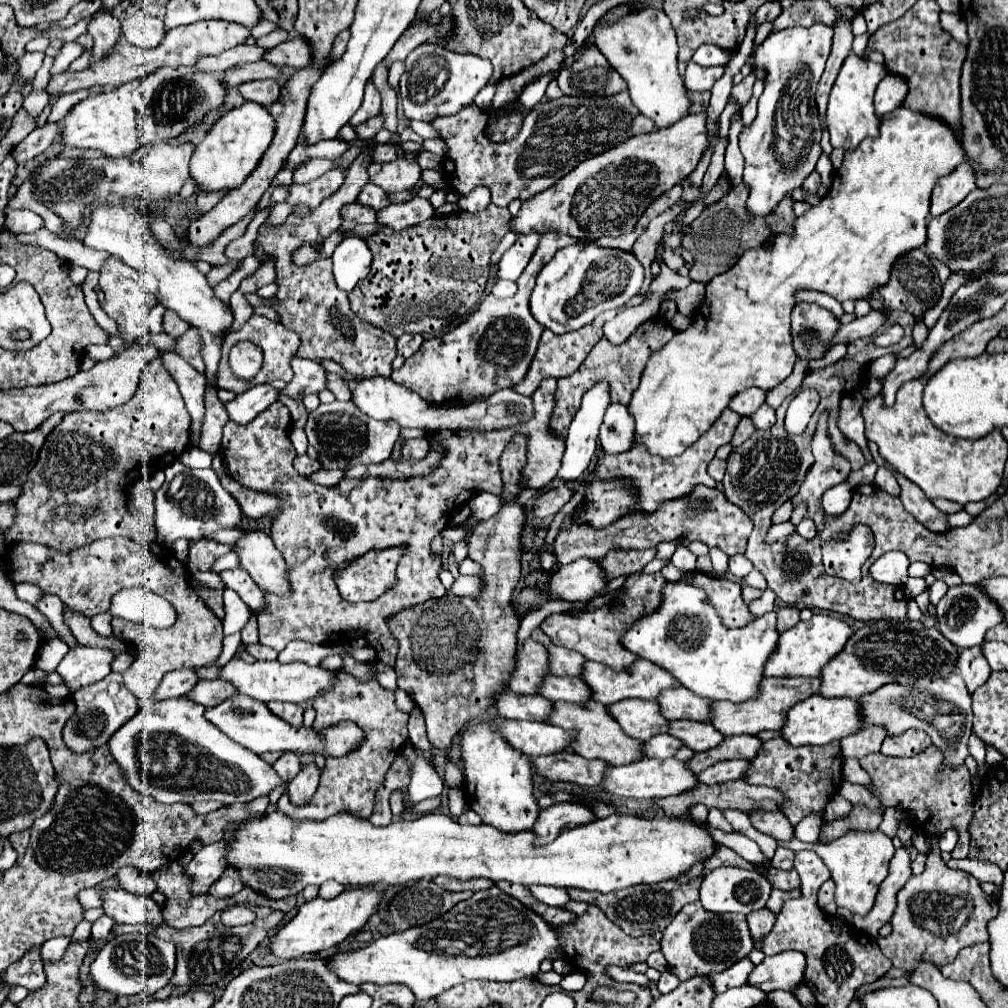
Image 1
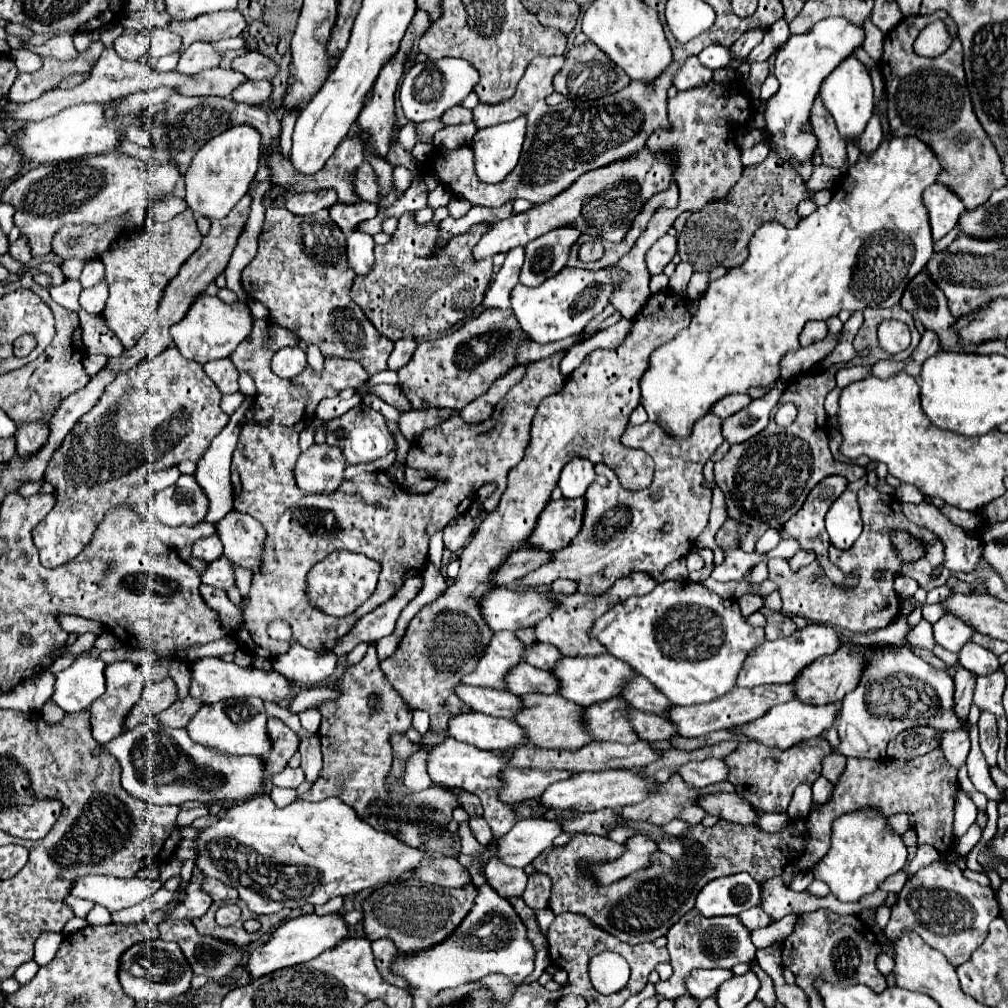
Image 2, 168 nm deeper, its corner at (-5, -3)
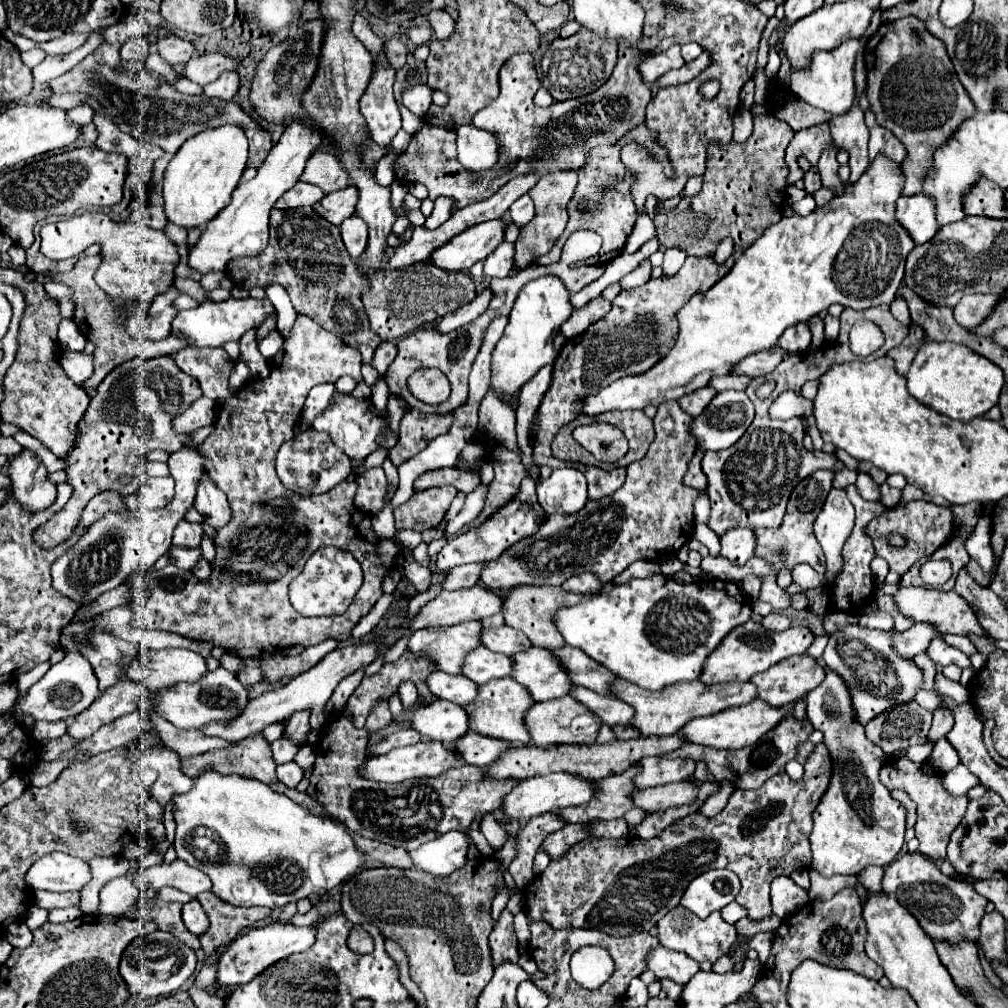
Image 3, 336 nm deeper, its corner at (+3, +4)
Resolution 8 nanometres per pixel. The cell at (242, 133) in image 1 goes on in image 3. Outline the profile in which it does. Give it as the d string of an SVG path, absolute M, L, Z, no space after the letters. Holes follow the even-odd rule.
M231 124L215 130L203 130L191 136L163 174L163 208L169 222L183 228L203 228L229 202L247 162L247 138L241 128Z

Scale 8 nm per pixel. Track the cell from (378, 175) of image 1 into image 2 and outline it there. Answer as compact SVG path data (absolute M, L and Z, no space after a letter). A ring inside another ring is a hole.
M365 161L359 169L357 169L357 179L355 179L355 191L359 193L359 197L363 201L369 203L377 203L381 197L381 185L377 179L377 173L373 171L371 163ZM363 193L363 195L361 195ZM367 193L367 195L365 195Z

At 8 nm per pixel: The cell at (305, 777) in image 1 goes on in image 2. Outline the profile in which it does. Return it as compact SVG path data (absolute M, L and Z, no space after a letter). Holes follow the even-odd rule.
M317 735L303 737L301 745L299 745L299 753L301 753L301 769L305 773L305 781L315 783L321 775L321 769L323 769L319 737Z

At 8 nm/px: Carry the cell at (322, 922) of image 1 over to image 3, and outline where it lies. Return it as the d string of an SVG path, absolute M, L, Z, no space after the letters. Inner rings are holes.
M267 924L263 928L251 928L243 936L235 938L227 950L221 954L217 962L217 976L215 982L221 986L239 986L251 982L257 974L261 974L265 968L275 964L281 958L287 958L297 952L305 952L315 942L315 928L313 926L291 926L291 924Z

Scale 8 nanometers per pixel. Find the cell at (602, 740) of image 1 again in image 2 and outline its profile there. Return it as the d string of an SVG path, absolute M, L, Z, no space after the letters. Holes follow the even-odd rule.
M525 695L521 697L525 709L515 717L515 721L527 731L533 745L543 749L559 749L559 751L577 751L593 741L591 733L587 735L587 727L583 723L583 707L571 703L563 695Z

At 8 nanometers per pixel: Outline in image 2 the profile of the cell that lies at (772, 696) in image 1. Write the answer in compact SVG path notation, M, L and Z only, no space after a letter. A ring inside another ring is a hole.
M793 683L759 685L759 687L751 687L751 689L735 687L735 691L731 691L731 695L725 695L723 699L715 699L711 703L691 705L691 707L671 707L671 713L667 713L667 715L671 717L671 721L675 721L681 737L703 737L703 735L709 735L719 729L733 729L733 727L751 723L751 721L763 717L773 705L791 701L795 697L797 697L797 691L795 691Z

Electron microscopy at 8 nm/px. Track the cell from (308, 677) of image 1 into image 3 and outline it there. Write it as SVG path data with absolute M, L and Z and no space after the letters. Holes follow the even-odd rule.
M163 648L147 650L137 654L131 664L123 670L123 678L145 686L151 692L159 688L199 680L207 672L205 658L185 648Z

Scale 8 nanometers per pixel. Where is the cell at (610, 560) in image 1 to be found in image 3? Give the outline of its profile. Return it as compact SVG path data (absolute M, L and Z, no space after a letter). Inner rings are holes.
M667 400L659 404L655 422L655 440L651 442L649 452L643 460L629 464L629 474L625 486L609 496L607 500L589 500L583 512L575 516L545 516L543 524L535 534L511 544L497 560L491 560L481 570L479 582L491 590L505 590L515 586L561 586L567 578L583 572L595 572L599 580L605 584L621 574L635 560L659 560L663 556L677 554L681 546L685 546L693 532L693 502L701 494L699 490L687 488L683 484L683 476L687 472L687 464L695 454L695 440L687 436L687 424L693 418L681 412L675 400Z

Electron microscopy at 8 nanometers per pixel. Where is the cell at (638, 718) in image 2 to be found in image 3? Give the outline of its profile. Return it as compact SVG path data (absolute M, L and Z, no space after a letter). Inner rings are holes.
M575 684L575 688L571 688L569 696L575 698L577 702L581 702L583 706L587 706L605 724L609 724L609 726L613 726L613 724L629 726L629 720L633 716L633 708L629 704L625 704L623 700L617 700L613 696L601 696L597 692L587 690L587 688L579 688L577 684Z

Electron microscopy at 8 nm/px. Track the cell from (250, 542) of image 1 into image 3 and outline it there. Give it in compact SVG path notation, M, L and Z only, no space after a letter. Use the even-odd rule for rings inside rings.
M203 474L197 484L193 506L203 516L203 522L207 522L213 528L225 526L231 518L231 510L229 510L223 490L207 474Z

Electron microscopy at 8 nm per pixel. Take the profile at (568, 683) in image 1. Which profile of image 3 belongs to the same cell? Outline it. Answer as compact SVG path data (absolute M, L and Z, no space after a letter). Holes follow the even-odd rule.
M483 646L471 650L461 666L461 674L475 684L485 684L493 678L505 678L511 672L511 658L491 652Z

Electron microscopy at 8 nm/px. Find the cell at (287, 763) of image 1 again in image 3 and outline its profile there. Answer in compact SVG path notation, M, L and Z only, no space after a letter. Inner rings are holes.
M287 762L277 766L277 778L279 782L283 782L287 788L297 788L297 784L303 778L303 770L295 764L295 762Z

